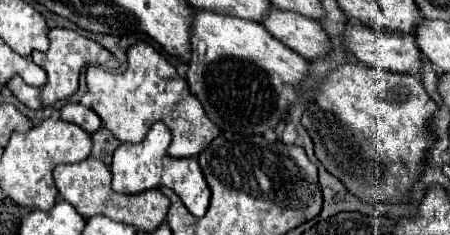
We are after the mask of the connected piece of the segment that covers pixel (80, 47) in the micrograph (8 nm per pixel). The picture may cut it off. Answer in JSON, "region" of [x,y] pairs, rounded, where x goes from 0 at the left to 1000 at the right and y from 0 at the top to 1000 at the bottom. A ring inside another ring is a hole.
{"region":[[[120,119],[120,128],[107,136],[107,162],[111,162],[111,213],[107,221],[76,221],[71,230],[76,272],[93,281],[102,298],[102,315],[107,315],[102,366],[89,374],[89,434],[98,451],[111,451],[124,426],[160,409],[173,383],[173,323],[178,323],[178,298],[187,281],[209,272],[209,281],[227,281],[227,289],[262,289],[258,247],[236,204],[227,204],[218,179],[209,179],[200,162],[178,153],[164,128]],[[111,383],[116,383],[116,409],[111,409]]]}

